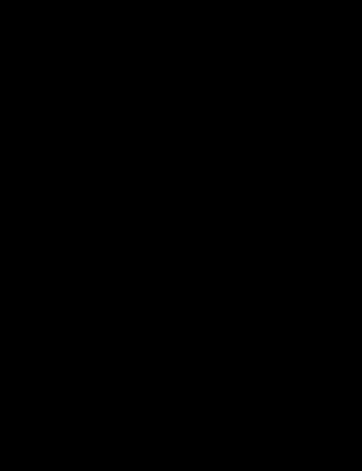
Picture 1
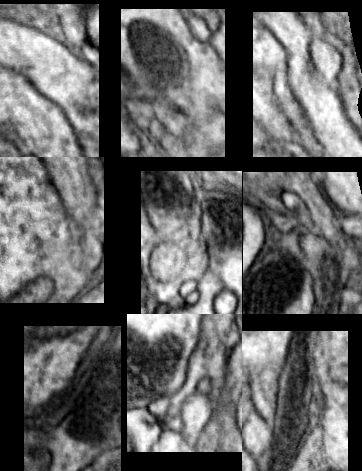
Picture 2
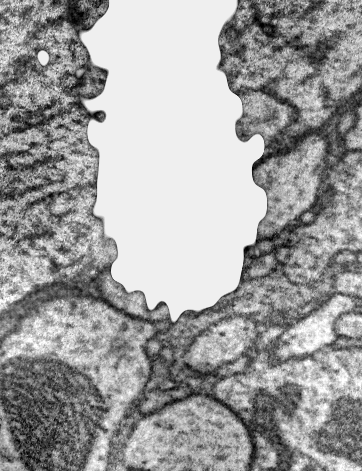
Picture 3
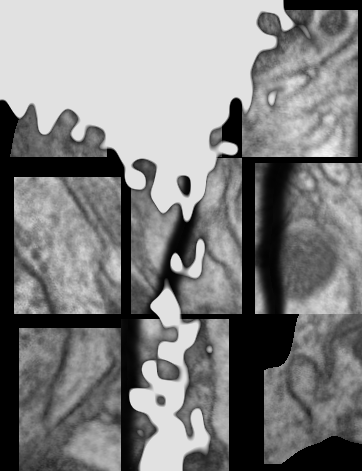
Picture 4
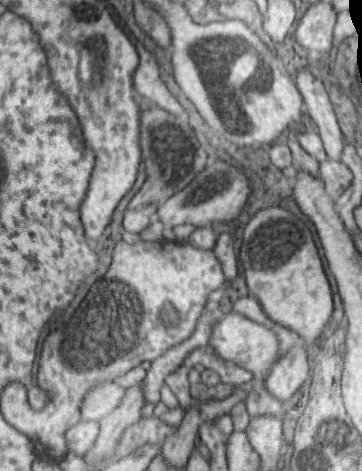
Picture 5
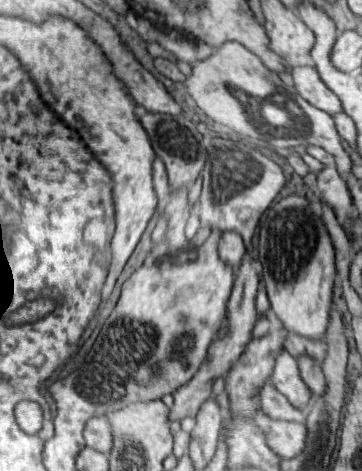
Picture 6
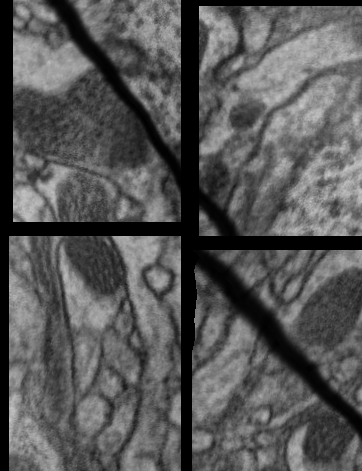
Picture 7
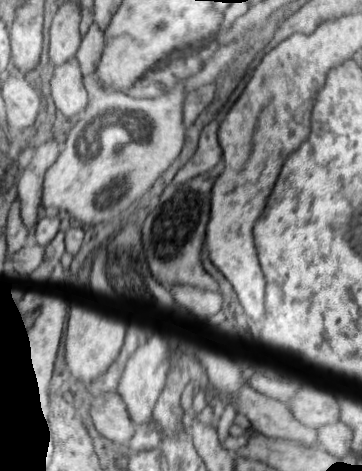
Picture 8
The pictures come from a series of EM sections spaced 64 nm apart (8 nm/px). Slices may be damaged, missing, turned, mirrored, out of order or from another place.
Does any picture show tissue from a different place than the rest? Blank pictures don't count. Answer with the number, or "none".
3

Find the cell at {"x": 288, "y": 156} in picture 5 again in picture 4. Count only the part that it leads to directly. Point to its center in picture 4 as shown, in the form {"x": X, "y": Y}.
{"x": 306, "y": 181}

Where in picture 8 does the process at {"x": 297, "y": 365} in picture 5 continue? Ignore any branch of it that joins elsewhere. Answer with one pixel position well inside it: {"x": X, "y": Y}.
{"x": 110, "y": 418}

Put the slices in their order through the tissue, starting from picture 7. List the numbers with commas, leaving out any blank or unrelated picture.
7, 2, 6, 4, 8, 5

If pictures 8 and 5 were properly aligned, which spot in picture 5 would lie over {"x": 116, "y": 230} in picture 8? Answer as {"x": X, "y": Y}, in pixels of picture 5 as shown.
{"x": 234, "y": 151}

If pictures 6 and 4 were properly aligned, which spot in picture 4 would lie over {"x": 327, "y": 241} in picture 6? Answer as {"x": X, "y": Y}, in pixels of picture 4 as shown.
{"x": 345, "y": 262}

